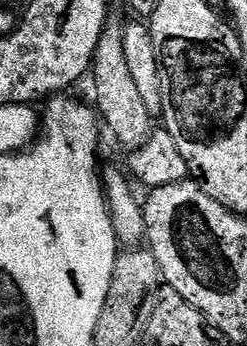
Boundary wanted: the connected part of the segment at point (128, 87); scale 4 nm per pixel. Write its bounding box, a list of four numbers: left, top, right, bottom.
[91,24,155,152]

